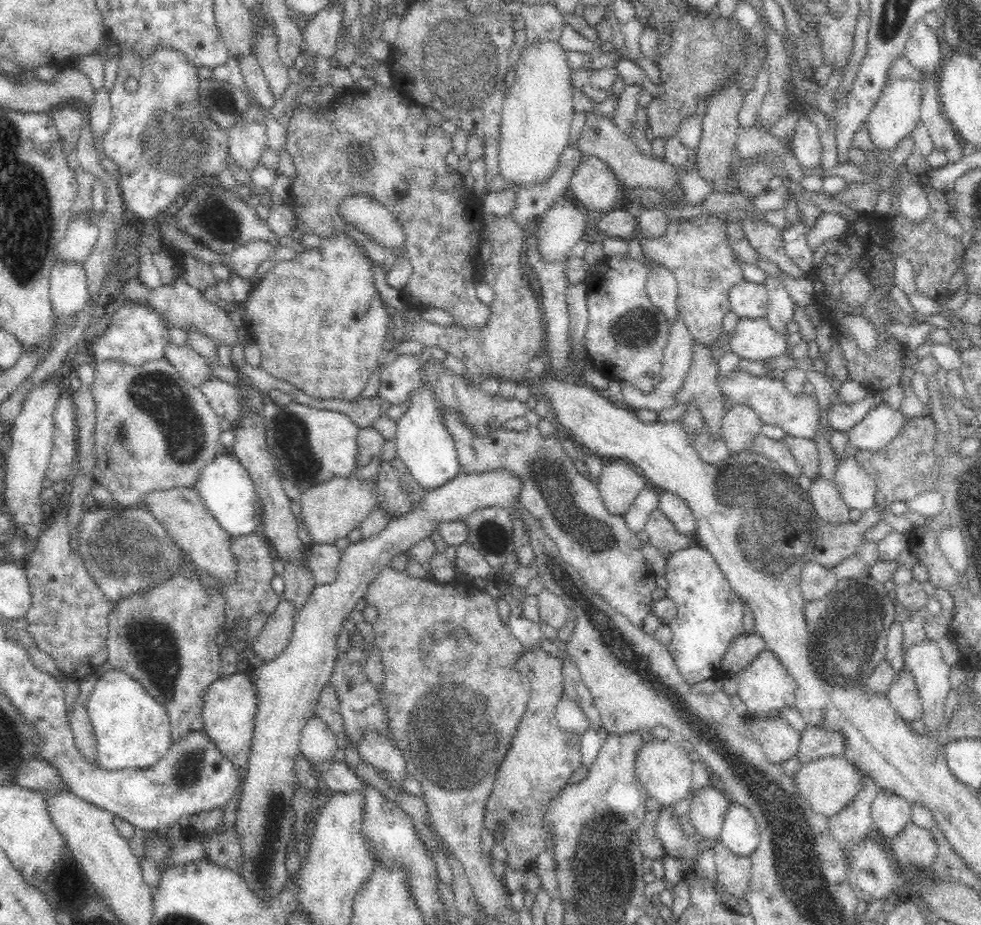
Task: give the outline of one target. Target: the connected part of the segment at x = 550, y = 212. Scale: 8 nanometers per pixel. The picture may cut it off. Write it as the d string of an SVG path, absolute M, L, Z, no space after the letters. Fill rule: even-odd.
M569 195L558 196L554 204L546 209L538 221L538 251L544 261L568 258L570 249L584 236L586 230L586 215L576 208L574 200Z

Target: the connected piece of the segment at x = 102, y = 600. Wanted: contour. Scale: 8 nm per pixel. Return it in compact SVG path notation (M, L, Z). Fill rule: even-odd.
M66 515L46 526L24 566L32 591L32 608L24 616L29 623L26 630L67 678L79 679L84 672L97 674L97 668L107 661L108 616L114 610L114 602L98 588L79 552L72 551Z

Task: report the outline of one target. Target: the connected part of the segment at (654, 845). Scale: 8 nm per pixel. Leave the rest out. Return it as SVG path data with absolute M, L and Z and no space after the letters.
M647 797L645 802L645 815L638 829L638 848L642 853L643 858L654 860L662 860L665 857L665 852L657 837L655 824L657 823L661 807L657 800Z

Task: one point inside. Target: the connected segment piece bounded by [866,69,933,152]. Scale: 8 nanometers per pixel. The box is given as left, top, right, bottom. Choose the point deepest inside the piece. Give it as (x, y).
(897, 110)

